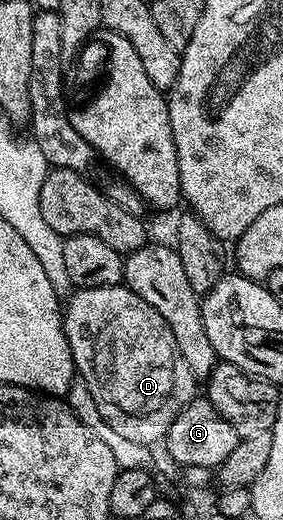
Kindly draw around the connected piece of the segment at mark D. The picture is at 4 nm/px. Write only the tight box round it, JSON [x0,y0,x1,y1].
[63,284,197,447]

